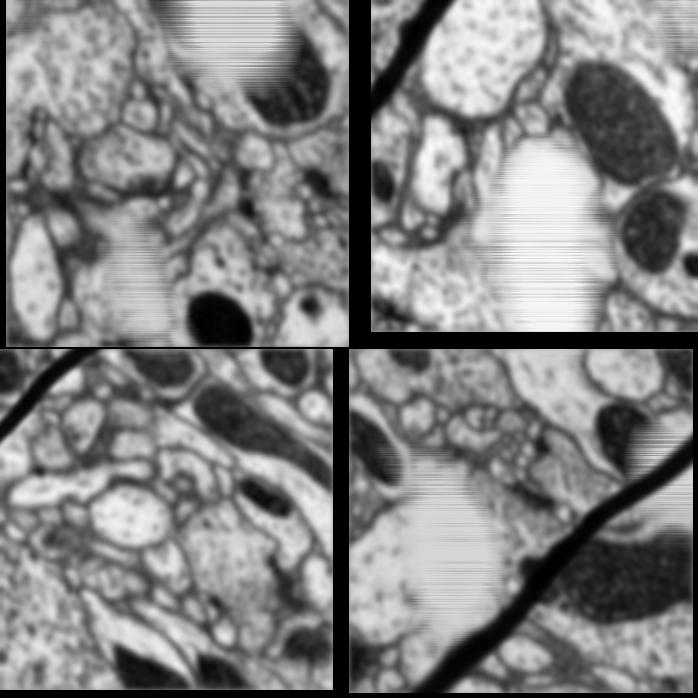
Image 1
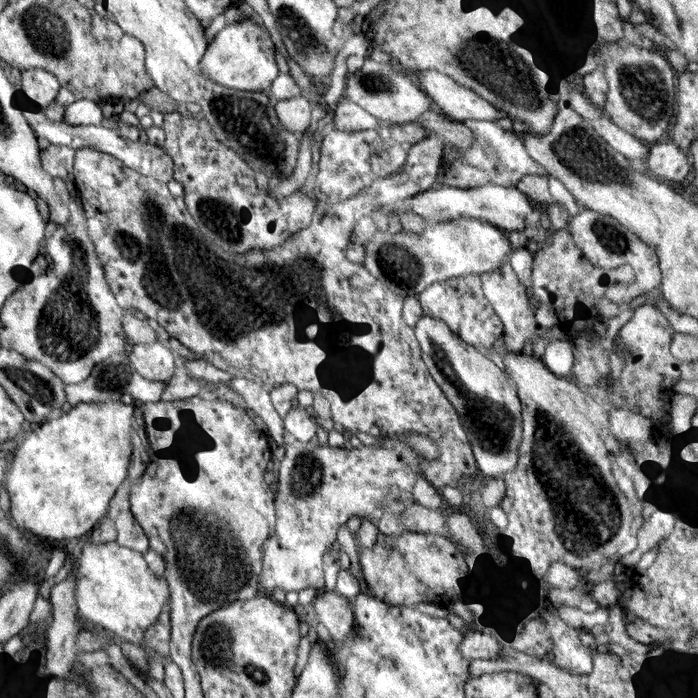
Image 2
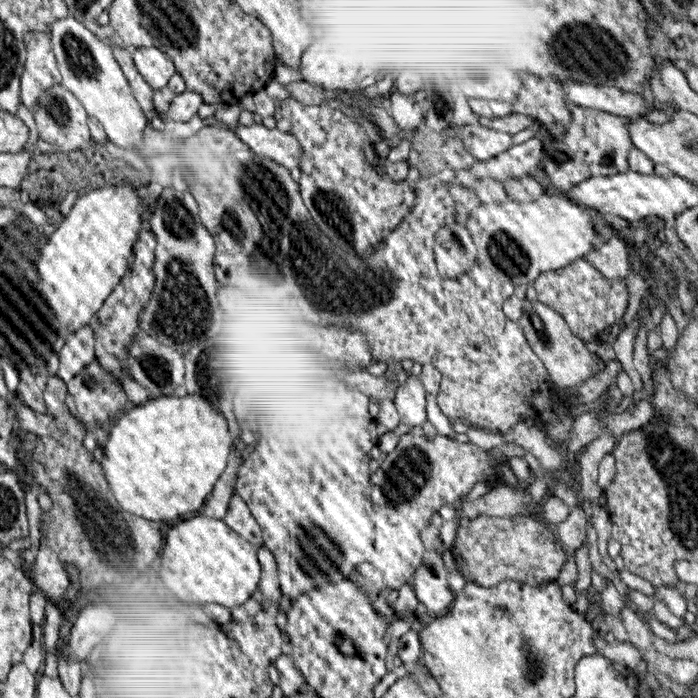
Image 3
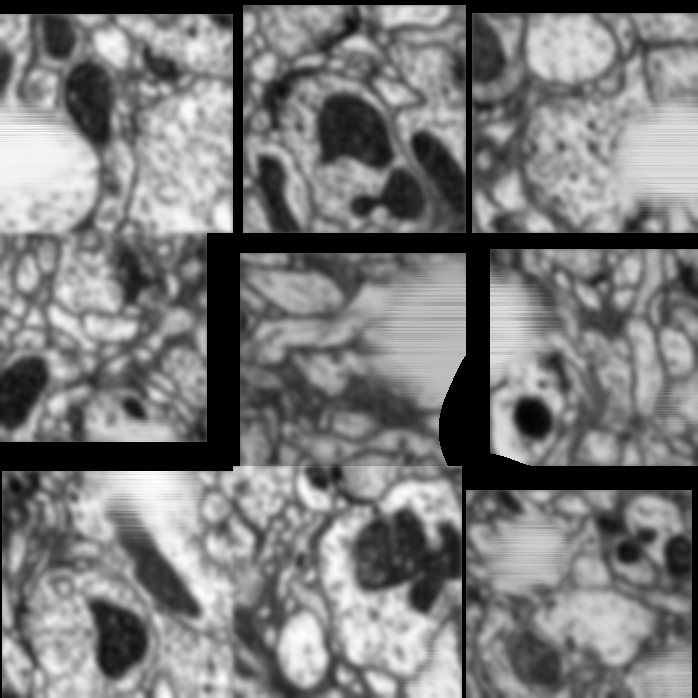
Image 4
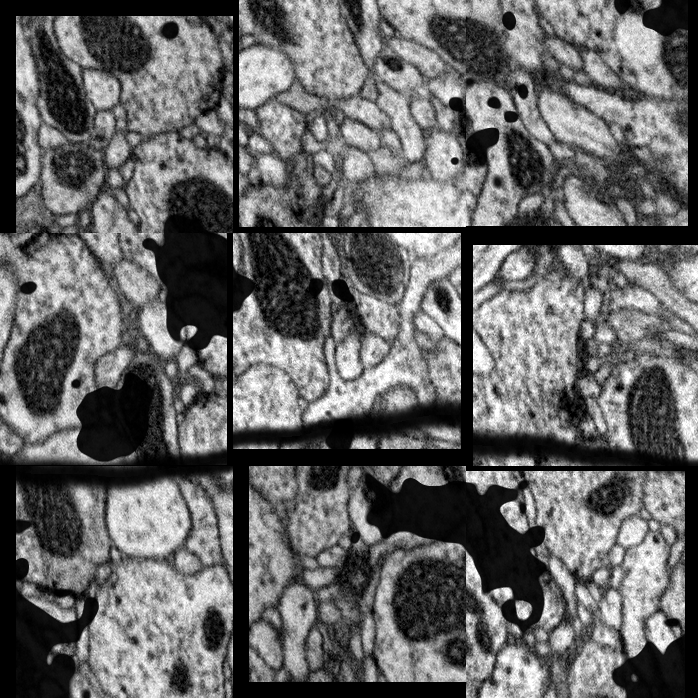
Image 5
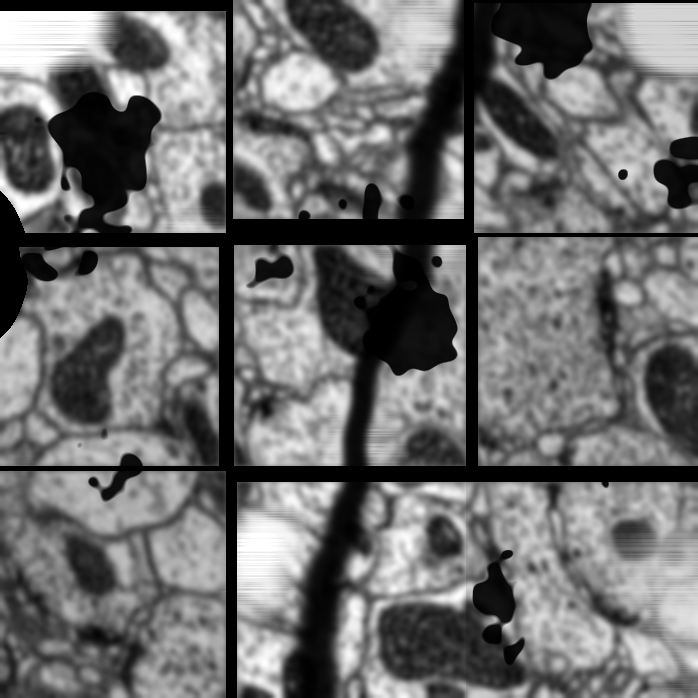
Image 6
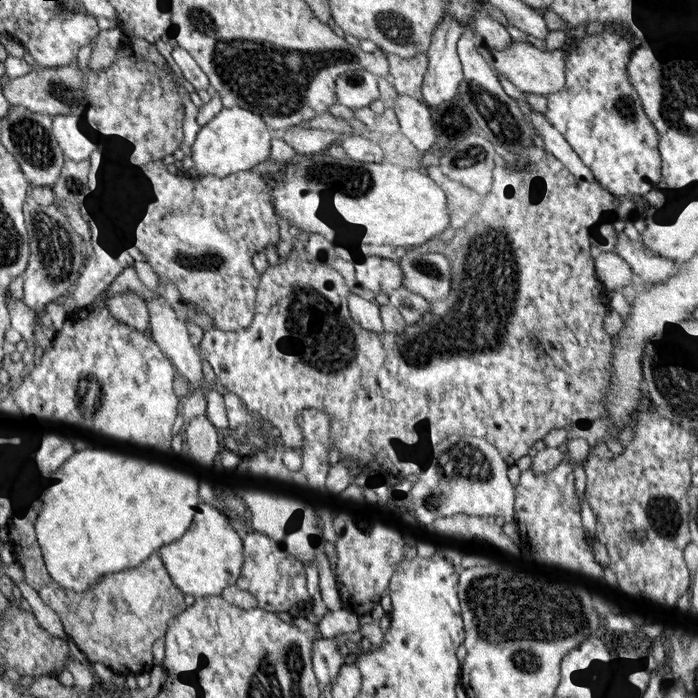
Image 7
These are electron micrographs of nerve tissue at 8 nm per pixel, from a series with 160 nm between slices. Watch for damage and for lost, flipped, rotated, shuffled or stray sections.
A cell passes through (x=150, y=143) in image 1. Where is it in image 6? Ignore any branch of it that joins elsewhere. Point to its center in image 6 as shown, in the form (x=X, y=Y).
(x=429, y=548)

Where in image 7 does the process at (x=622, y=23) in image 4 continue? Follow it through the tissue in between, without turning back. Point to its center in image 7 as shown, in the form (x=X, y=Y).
(x=280, y=584)

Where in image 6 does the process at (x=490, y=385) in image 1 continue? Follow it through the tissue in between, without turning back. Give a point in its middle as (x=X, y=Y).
(x=195, y=61)

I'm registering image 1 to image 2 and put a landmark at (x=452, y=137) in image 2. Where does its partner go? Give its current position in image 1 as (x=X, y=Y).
(x=85, y=400)

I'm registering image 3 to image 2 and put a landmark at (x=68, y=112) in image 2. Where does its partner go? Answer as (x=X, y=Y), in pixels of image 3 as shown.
(x=191, y=99)

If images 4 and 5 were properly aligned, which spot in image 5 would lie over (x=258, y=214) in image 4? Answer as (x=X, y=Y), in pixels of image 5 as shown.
(x=89, y=272)

